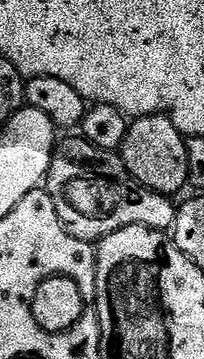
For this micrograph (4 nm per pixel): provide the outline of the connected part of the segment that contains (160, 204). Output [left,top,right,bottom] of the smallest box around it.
[46,138,176,242]

